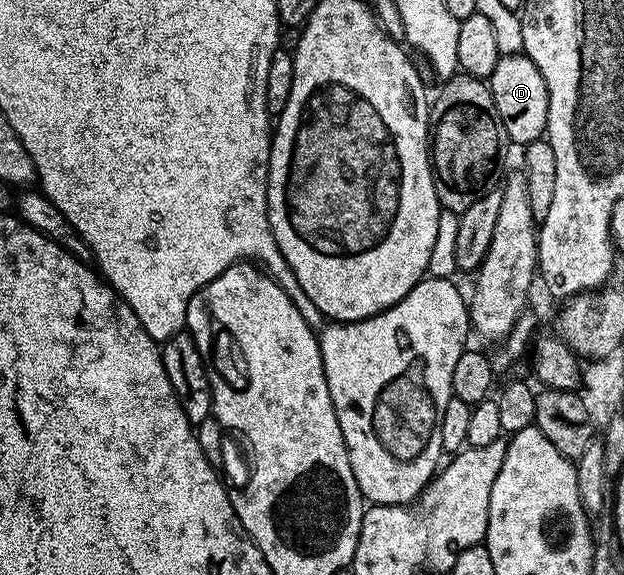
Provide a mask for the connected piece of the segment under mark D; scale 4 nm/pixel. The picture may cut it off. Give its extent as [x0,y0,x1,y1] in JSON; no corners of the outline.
[488,51,548,147]

